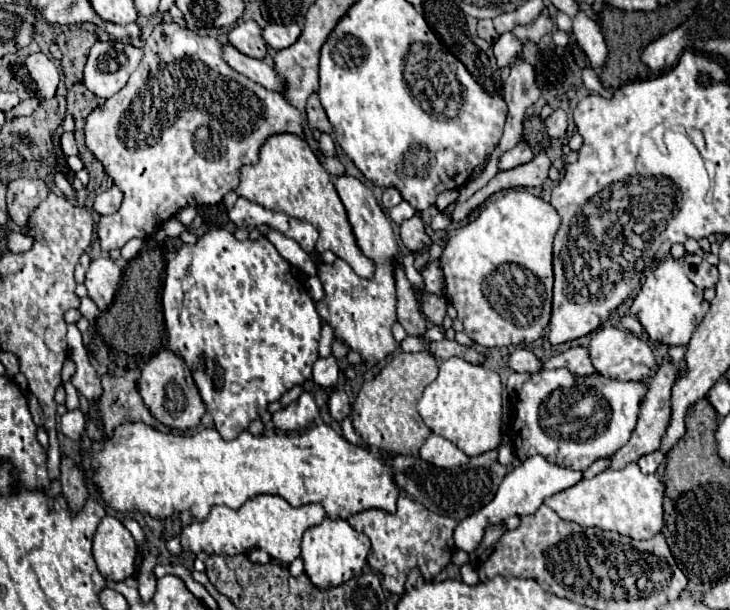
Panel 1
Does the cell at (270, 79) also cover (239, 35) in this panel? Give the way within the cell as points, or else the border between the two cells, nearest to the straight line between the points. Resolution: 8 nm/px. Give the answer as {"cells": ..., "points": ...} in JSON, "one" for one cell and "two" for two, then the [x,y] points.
{"cells":"two","points":[[229,42],[240,53],[263,60]]}

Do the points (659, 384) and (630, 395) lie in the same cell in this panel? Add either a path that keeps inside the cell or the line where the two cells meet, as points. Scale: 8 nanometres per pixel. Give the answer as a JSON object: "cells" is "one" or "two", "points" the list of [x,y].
{"cells":"two","points":[[611,458],[621,446],[625,445],[625,442],[628,442],[636,426],[639,419],[640,405],[647,391],[646,382]]}

